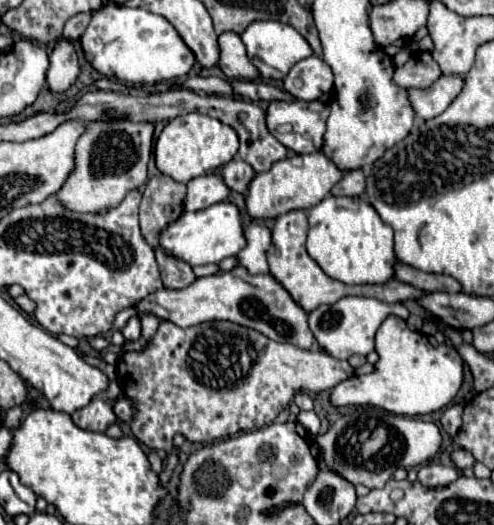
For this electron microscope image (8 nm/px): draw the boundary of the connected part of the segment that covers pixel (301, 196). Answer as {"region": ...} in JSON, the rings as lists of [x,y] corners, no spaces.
{"region":[[[322,151],[282,159],[274,163],[270,171],[258,173],[252,179],[246,195],[246,209],[254,219],[274,219],[294,209],[312,209],[326,195],[330,195],[330,189],[342,179],[342,175],[344,171],[332,165],[332,161],[328,161]]]}

